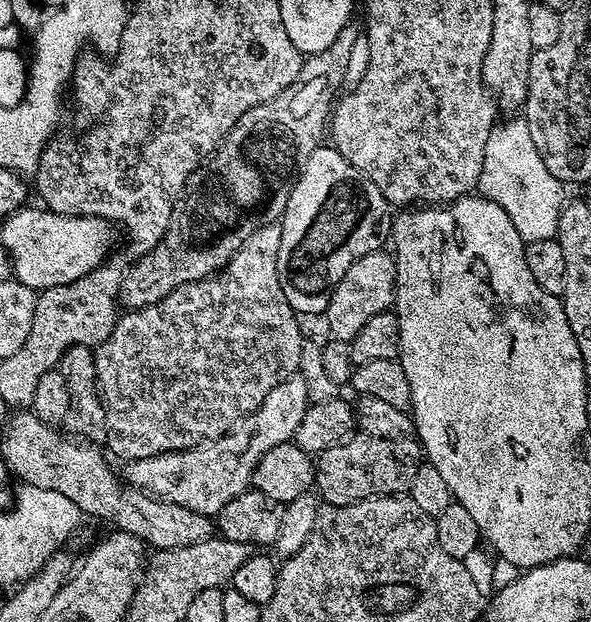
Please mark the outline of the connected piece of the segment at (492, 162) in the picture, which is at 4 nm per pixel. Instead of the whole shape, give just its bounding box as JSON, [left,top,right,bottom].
[476,121,567,243]

